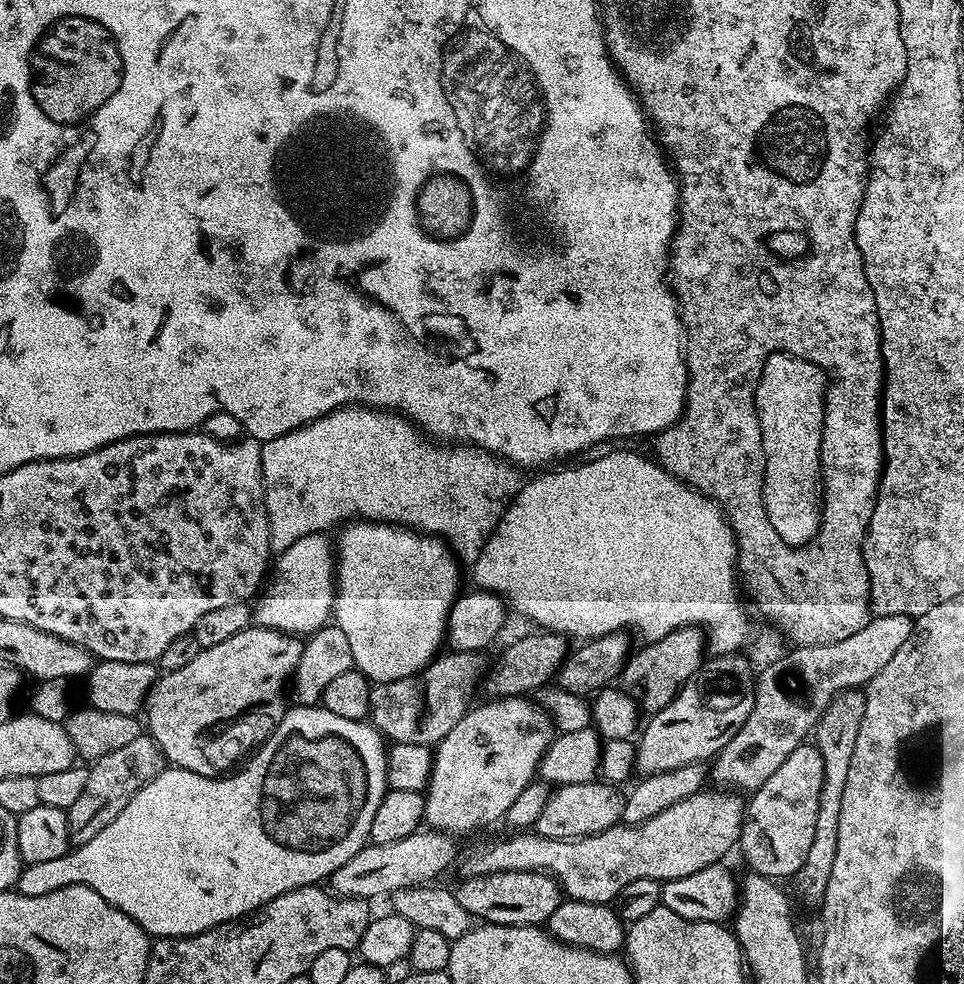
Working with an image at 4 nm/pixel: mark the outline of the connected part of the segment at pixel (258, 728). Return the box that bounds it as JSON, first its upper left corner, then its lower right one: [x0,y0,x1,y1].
[146,626,303,778]

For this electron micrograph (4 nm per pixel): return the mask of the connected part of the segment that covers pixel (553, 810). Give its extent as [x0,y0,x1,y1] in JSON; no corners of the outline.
[535,782,625,840]

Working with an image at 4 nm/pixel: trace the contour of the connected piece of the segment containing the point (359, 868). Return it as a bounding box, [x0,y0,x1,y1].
[330,830,457,901]

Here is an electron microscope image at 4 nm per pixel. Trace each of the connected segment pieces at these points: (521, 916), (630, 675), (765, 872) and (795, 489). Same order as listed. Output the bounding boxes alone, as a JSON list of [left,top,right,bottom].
[[454,872,562,926],[620,626,706,714],[738,742,824,878],[756,352,826,548]]

